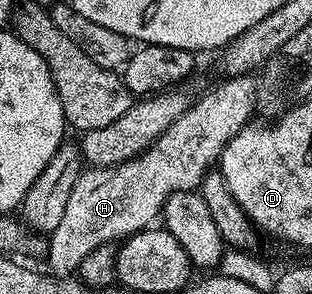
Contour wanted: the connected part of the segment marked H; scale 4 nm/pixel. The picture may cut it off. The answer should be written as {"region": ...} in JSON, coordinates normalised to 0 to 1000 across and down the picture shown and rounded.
{"region":[[[782,255],[776,262],[724,262],[705,272],[705,289],[689,289],[667,310],[654,330],[638,330],[603,354],[599,371],[580,391],[580,405],[567,405],[567,418],[554,418],[529,442],[513,466],[478,497],[452,527],[439,527],[426,541],[413,541],[385,561],[337,561],[327,568],[279,568],[253,592],[247,622],[234,622],[234,650],[221,660],[221,690],[208,690],[208,731],[196,731],[196,759],[183,759],[183,772],[157,799],[163,820],[151,833],[151,901],[147,912],[176,935],[228,935],[244,925],[260,895],[260,881],[272,881],[272,867],[285,867],[285,854],[311,854],[311,840],[349,833],[359,827],[391,823],[426,793],[446,793],[465,776],[494,769],[503,741],[519,728],[522,697],[542,677],[542,663],[554,663],[567,650],[625,650],[635,646],[641,622],[660,588],[679,585],[683,565],[699,551],[705,527],[715,520],[718,500],[734,486],[734,473],[747,473],[747,459],[760,459],[760,446],[772,446],[808,408],[804,381],[824,371],[824,320],[830,310],[830,279],[814,259]]]}

